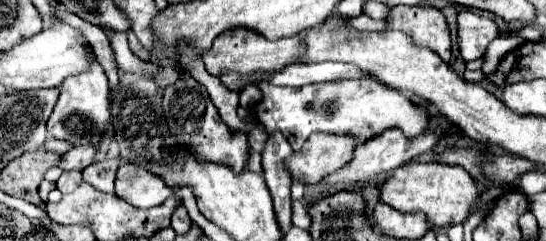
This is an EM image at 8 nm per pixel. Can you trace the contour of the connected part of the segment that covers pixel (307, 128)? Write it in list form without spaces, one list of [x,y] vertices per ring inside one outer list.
[[[369,77],[315,83],[299,89],[273,87],[269,83],[261,83],[259,87],[263,91],[263,101],[257,105],[257,109],[253,109],[257,121],[267,131],[279,129],[291,143],[293,151],[299,151],[305,139],[315,131],[353,135],[357,145],[381,135],[387,129],[401,129],[407,139],[415,139],[427,129],[431,119],[427,109],[415,105],[401,91],[389,89]]]

